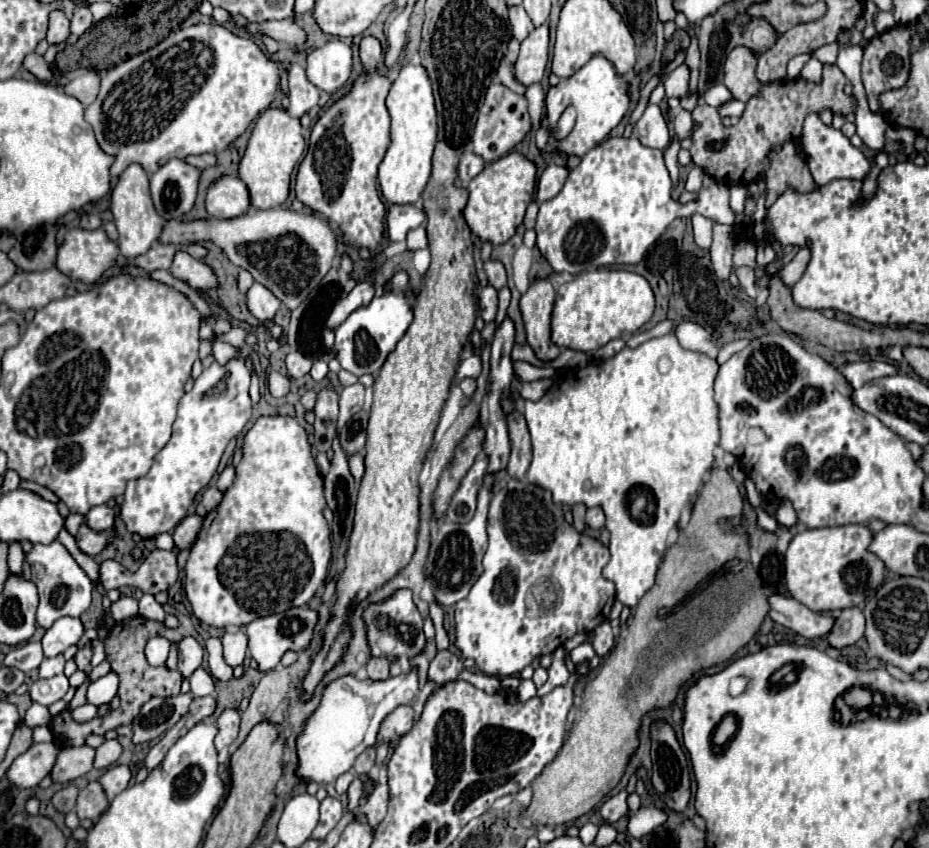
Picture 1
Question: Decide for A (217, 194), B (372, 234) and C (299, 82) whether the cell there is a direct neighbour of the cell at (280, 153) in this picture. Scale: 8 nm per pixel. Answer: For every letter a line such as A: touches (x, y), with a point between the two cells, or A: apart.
A: touches (246, 190)
B: touches (302, 157)
C: touches (291, 114)

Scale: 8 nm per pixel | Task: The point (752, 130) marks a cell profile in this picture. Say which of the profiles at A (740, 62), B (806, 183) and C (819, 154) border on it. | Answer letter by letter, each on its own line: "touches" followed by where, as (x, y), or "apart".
A: touches (755, 92)
B: touches (773, 149)
C: touches (803, 122)

